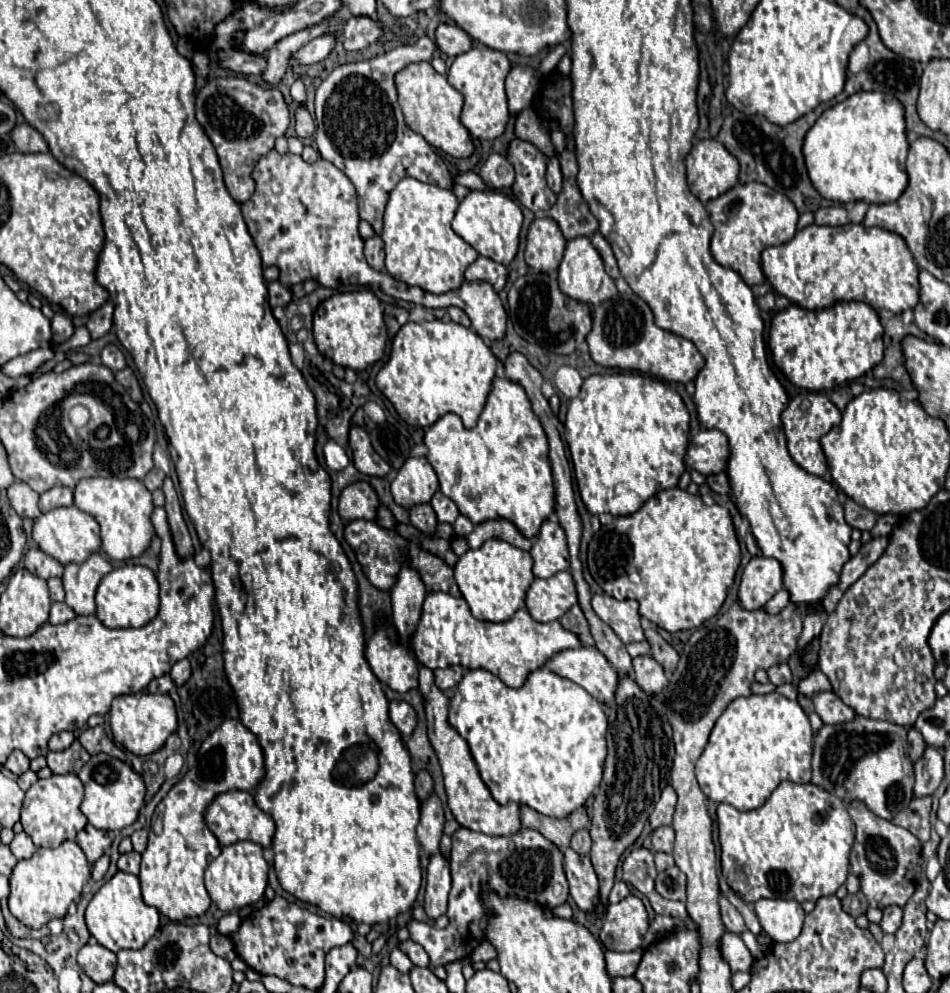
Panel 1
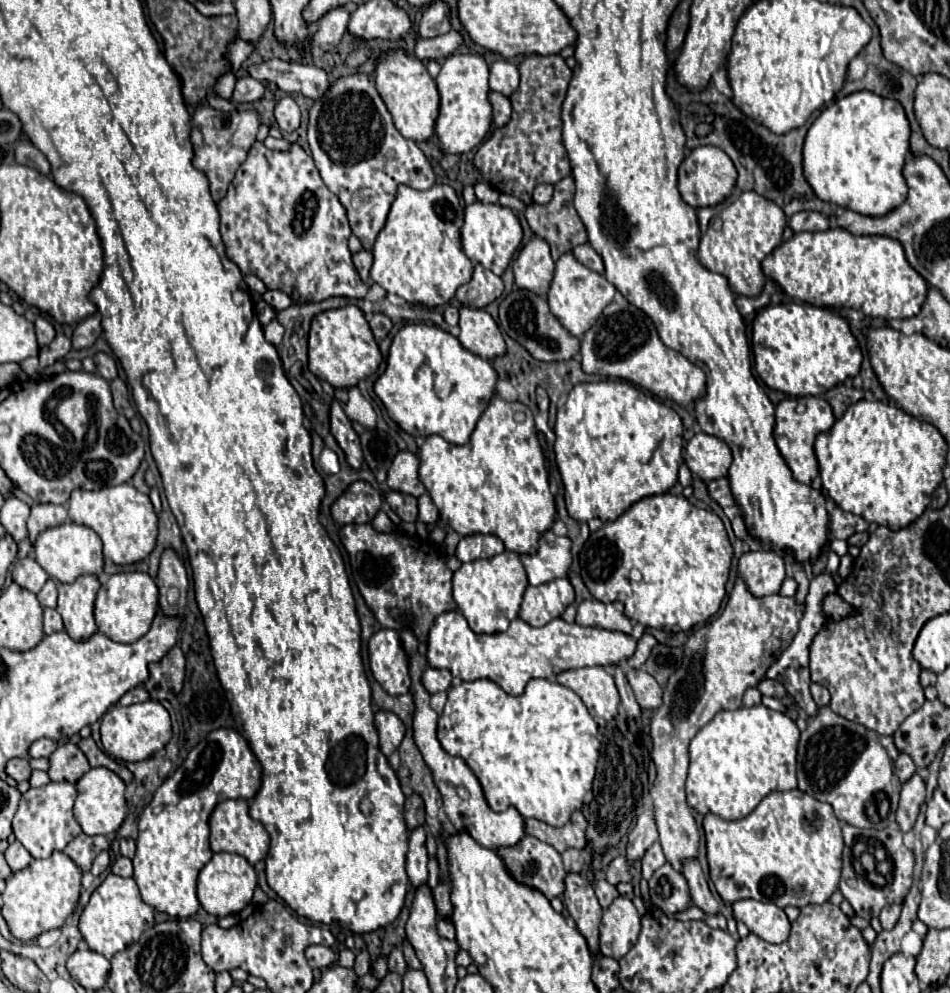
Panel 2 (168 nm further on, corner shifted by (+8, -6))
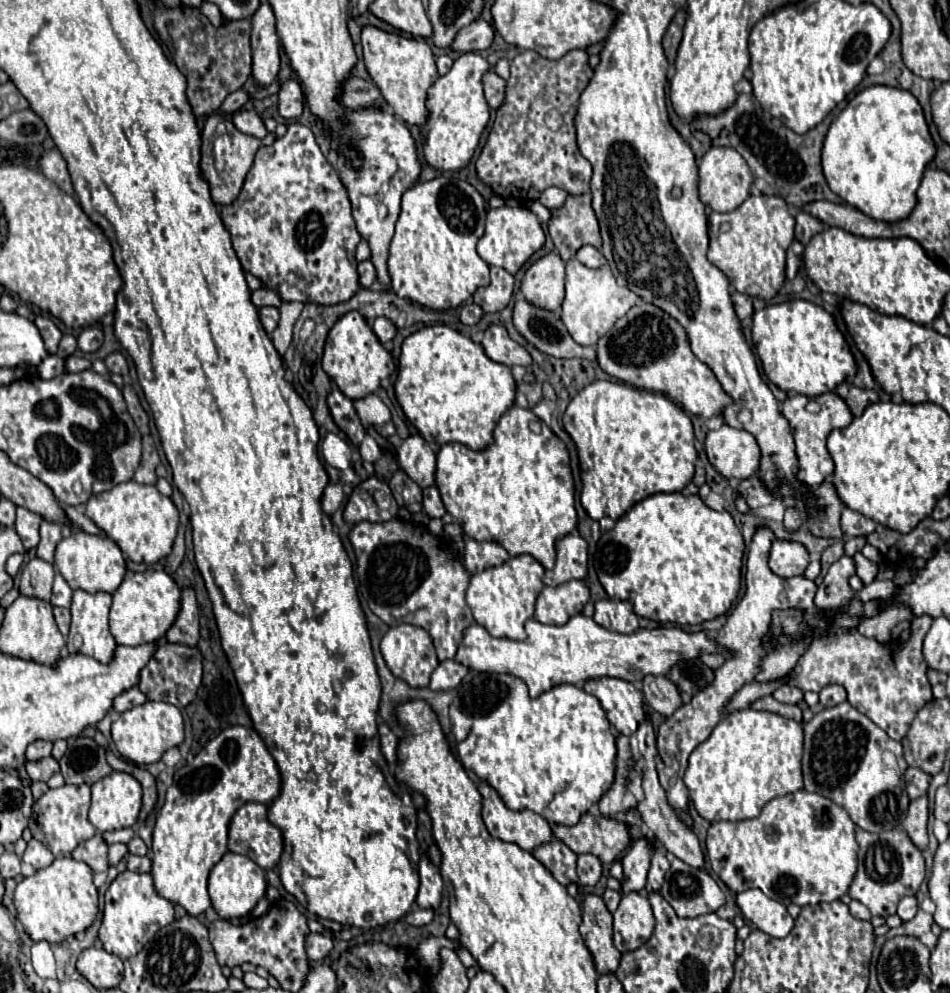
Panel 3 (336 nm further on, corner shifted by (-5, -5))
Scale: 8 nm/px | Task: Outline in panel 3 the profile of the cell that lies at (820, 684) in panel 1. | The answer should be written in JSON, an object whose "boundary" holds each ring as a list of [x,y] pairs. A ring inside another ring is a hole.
{"boundary":[[[830,684],[820,692],[822,706],[838,706],[842,702],[846,702],[846,690],[840,684]]]}

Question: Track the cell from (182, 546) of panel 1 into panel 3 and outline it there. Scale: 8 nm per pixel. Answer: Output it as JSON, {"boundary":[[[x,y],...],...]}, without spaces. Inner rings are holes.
{"boundary":[[[192,588],[182,590],[182,608],[172,624],[172,628],[166,632],[166,640],[172,644],[184,644],[184,646],[196,646],[200,638],[200,626],[198,626],[198,606],[196,596]]]}

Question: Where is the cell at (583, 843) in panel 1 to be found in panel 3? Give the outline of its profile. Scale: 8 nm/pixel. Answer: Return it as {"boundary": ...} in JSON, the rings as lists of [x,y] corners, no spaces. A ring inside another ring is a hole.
{"boundary":[[[592,854],[578,856],[578,882],[580,886],[594,886],[602,876],[602,864]]]}

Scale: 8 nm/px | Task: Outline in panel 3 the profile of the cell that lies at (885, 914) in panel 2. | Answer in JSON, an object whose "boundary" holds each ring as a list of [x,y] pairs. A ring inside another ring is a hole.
{"boundary":[[[906,896],[906,898],[902,898],[902,902],[898,904],[898,916],[900,916],[904,922],[912,920],[914,914],[916,914],[916,910],[918,910],[916,896]]]}

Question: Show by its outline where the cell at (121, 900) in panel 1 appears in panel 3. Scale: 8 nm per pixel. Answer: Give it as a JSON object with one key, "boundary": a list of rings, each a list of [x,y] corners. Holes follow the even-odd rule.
{"boundary":[[[126,870],[116,876],[116,880],[110,884],[106,892],[104,918],[100,926],[100,942],[106,952],[126,960],[136,956],[142,950],[142,946],[162,926],[168,926],[170,922],[174,922],[174,904],[156,892],[152,876]]]}

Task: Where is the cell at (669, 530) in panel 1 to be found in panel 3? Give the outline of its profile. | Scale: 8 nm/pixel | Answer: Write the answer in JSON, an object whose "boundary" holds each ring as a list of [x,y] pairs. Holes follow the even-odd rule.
{"boundary":[[[652,494],[636,502],[612,530],[604,532],[598,540],[594,556],[594,568],[600,584],[612,600],[628,600],[638,616],[650,618],[660,624],[702,624],[712,620],[732,606],[740,590],[744,558],[742,532],[734,524],[728,512],[716,512],[708,508],[700,496]]]}

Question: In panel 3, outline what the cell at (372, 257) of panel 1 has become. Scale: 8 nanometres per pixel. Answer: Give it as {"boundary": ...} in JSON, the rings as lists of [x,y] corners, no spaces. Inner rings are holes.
{"boundary":[[[364,260],[358,264],[358,278],[360,278],[362,288],[372,286],[372,282],[376,280],[376,270],[374,270],[374,264],[370,260]]]}

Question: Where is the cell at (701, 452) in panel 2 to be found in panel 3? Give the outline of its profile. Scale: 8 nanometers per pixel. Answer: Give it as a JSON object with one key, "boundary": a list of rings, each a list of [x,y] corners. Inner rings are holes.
{"boundary":[[[728,424],[706,434],[706,454],[712,466],[726,478],[750,478],[760,466],[760,446],[756,438]]]}

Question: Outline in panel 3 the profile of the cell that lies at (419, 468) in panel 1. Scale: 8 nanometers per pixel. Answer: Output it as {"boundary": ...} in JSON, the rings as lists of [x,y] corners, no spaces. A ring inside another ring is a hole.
{"boundary":[[[420,434],[408,436],[402,446],[398,448],[398,462],[400,468],[420,486],[428,488],[434,484],[436,474],[436,454],[424,442]]]}

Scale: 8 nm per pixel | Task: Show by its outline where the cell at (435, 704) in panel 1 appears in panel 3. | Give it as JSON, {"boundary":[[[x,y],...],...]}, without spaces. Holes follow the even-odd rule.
{"boundary":[[[480,782],[478,790],[484,798],[482,818],[486,822],[488,832],[494,838],[500,838],[504,842],[514,842],[522,850],[528,850],[528,852],[532,852],[534,848],[542,844],[548,844],[554,838],[550,824],[536,812],[508,810],[504,802],[500,800],[498,792],[486,782]]]}

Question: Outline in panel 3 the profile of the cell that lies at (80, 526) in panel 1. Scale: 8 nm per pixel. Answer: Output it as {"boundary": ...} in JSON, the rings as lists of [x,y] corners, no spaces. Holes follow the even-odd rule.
{"boundary":[[[82,530],[64,538],[56,546],[54,566],[64,576],[64,580],[70,584],[72,590],[86,590],[90,594],[98,594],[98,592],[112,594],[122,584],[124,576],[128,574],[124,554],[112,540],[100,538],[94,534],[86,534]]]}

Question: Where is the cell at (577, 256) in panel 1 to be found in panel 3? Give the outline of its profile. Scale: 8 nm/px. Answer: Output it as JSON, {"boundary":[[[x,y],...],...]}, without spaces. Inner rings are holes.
{"boundary":[[[576,258],[568,260],[562,322],[564,322],[566,330],[570,332],[570,336],[574,338],[574,342],[578,342],[582,346],[596,346],[598,338],[602,338],[602,334],[606,334],[606,330],[610,330],[610,326],[614,326],[614,322],[618,318],[622,318],[622,314],[626,314],[636,304],[636,300],[638,300],[638,296],[632,290],[616,284],[616,278],[614,278],[610,266],[592,270],[588,266],[580,264]]]}

